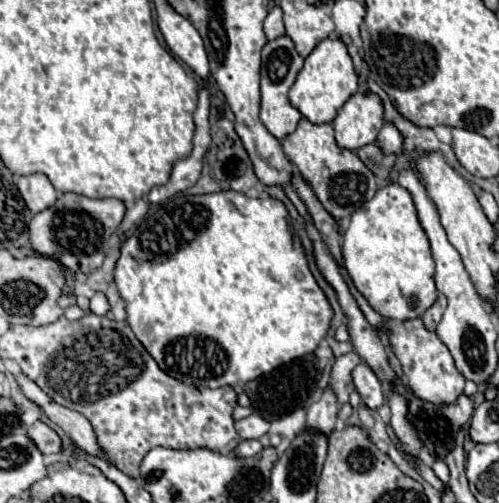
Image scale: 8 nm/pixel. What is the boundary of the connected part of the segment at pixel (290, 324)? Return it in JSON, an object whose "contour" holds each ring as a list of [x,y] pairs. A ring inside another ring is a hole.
{"contour":[[[219,191],[211,195],[177,195],[159,207],[151,209],[147,217],[137,225],[137,231],[129,235],[121,245],[121,257],[115,267],[115,283],[121,293],[121,297],[127,303],[127,323],[133,329],[135,337],[143,343],[143,347],[149,351],[149,355],[157,361],[157,365],[171,377],[195,385],[195,387],[223,387],[223,385],[243,385],[247,381],[253,381],[261,377],[263,373],[269,373],[277,369],[279,365],[285,365],[293,359],[299,359],[307,353],[313,353],[321,339],[327,335],[333,309],[329,305],[327,295],[315,281],[309,261],[305,255],[305,249],[301,241],[295,241],[291,229],[289,229],[289,211],[287,207],[273,197],[267,199],[249,199],[243,193],[237,191]]]}

